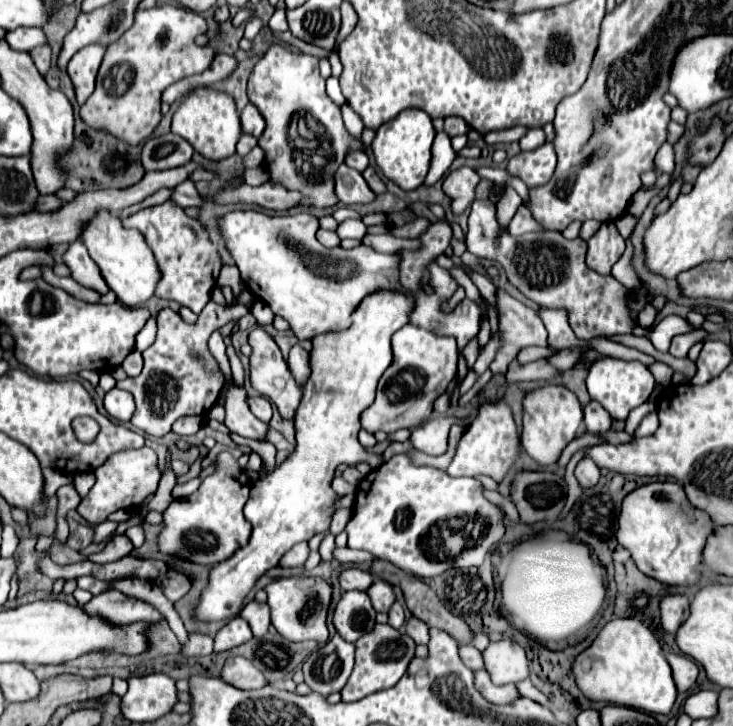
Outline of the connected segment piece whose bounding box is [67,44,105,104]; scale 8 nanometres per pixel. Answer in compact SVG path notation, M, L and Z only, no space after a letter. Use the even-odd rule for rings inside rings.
M99 44L87 46L87 48L79 50L71 58L71 62L67 66L67 74L69 74L71 82L73 82L75 98L77 98L79 104L85 104L87 98L93 94L95 76L97 76L97 70L99 70L103 52L105 52L105 48L99 46Z

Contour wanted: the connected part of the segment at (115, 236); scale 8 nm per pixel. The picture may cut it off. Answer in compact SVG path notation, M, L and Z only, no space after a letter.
M99 210L83 226L79 240L83 240L83 244L89 250L89 256L99 266L101 276L105 278L107 286L117 294L117 298L123 304L135 306L155 294L161 272L159 272L159 266L157 266L157 260L155 260L151 248L147 248L147 242L143 240L143 234L123 228L121 220L117 216L113 216L107 210Z

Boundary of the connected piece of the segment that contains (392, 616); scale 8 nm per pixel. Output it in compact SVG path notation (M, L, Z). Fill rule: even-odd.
M395 602L391 607L391 612L387 612L389 620L387 624L393 626L393 628L401 628L405 624L405 610L402 604Z

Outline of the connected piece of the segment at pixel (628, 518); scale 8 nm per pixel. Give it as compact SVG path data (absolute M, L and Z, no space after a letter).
M651 482L651 484L643 484L639 488L635 488L633 492L629 492L623 502L621 502L621 512L617 518L617 532L615 532L615 540L627 548L637 564L637 568L663 582L669 586L691 586L699 580L699 572L697 566L701 564L701 550L703 544L707 542L707 536L713 532L715 524L711 522L711 518L705 512L699 512L697 508L691 508L691 502L687 500L683 486L677 482Z

